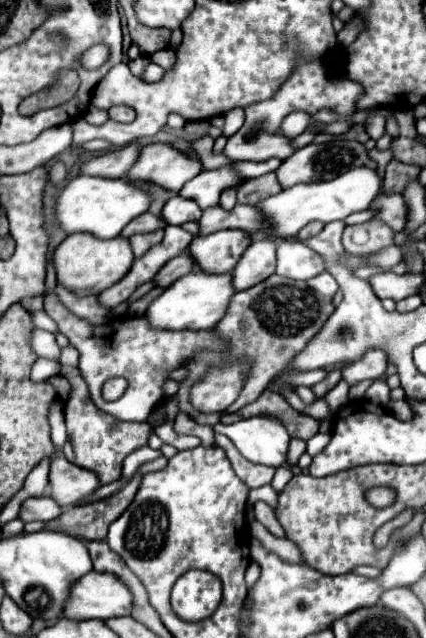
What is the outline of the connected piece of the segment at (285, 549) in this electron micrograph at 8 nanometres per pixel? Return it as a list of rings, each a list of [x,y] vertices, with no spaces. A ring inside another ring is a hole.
[[[253,521],[251,523],[251,535],[257,537],[265,549],[269,549],[271,553],[277,553],[279,557],[283,557],[285,561],[289,563],[303,563],[301,559],[301,553],[297,549],[295,543],[287,541],[287,539],[279,539],[279,537],[273,537],[259,521]]]

